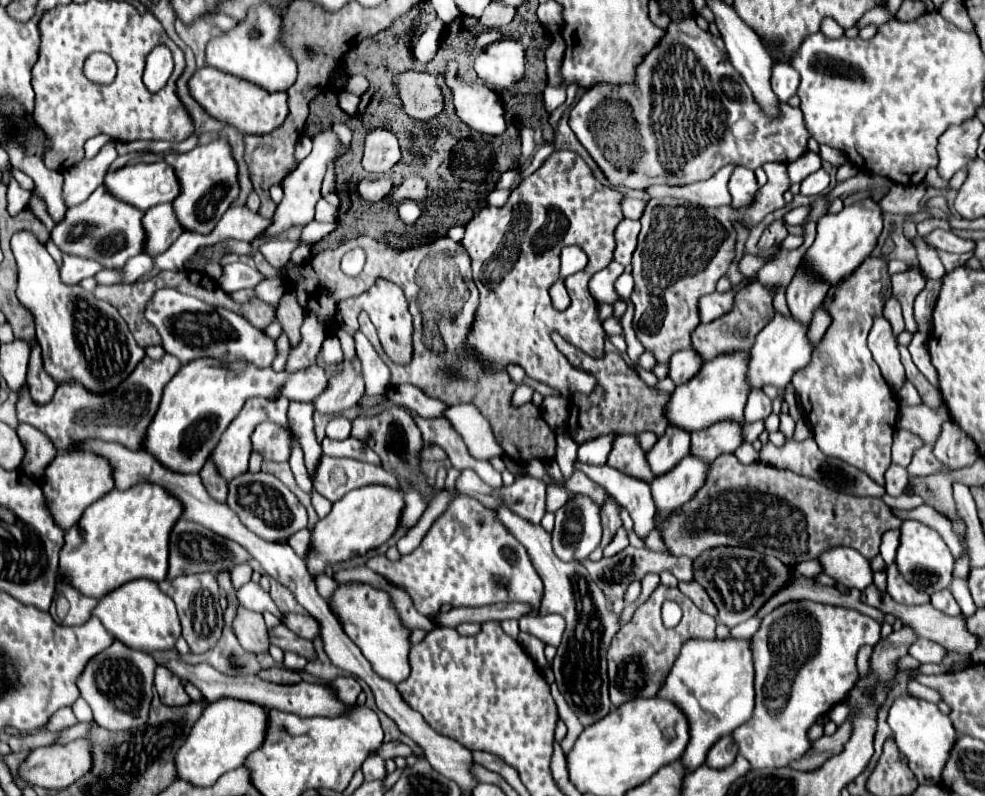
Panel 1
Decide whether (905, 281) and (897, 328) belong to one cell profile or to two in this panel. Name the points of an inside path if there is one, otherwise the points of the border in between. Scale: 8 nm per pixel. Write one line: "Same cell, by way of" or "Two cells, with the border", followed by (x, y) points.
Two cells, with the border (893, 297), (895, 297), (895, 299), (902, 306), (904, 322), (906, 323), (906, 330)

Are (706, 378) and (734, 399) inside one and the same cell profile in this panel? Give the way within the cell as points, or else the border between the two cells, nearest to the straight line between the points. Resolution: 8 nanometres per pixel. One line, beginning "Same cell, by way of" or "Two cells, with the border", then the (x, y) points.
Same cell, by way of (718, 395)

